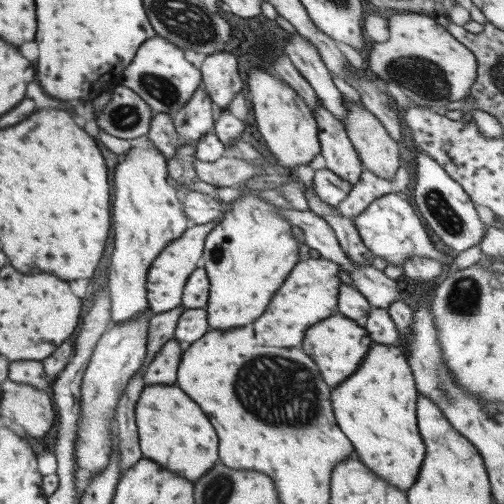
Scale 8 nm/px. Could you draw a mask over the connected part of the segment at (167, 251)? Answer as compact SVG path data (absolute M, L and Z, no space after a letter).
M213 224L188 226L177 240L172 240L155 256L151 266L147 268L147 280L145 280L145 289L147 289L147 304L154 314L167 312L180 306L183 285L187 277L200 266L200 258L203 252L205 235L213 228Z

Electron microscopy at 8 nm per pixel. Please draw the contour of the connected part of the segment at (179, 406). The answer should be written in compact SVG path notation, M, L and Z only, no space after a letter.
M176 384L144 386L135 403L134 418L142 458L160 468L194 483L217 464L217 438L207 416Z

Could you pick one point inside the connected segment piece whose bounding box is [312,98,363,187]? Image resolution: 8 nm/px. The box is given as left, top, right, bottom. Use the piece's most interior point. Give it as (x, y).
(340, 157)

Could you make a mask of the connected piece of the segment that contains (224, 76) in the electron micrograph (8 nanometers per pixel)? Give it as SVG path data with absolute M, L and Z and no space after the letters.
M215 52L205 57L199 70L205 94L219 110L225 110L241 88L235 56L227 52Z

